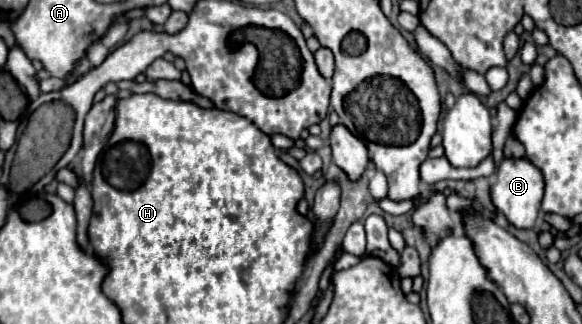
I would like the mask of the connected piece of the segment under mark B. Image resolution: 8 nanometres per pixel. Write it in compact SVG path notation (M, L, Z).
M526 157L522 159L502 159L496 171L496 183L490 189L494 207L518 229L530 229L536 225L540 215L540 201L544 195L544 175L542 171L530 163Z

